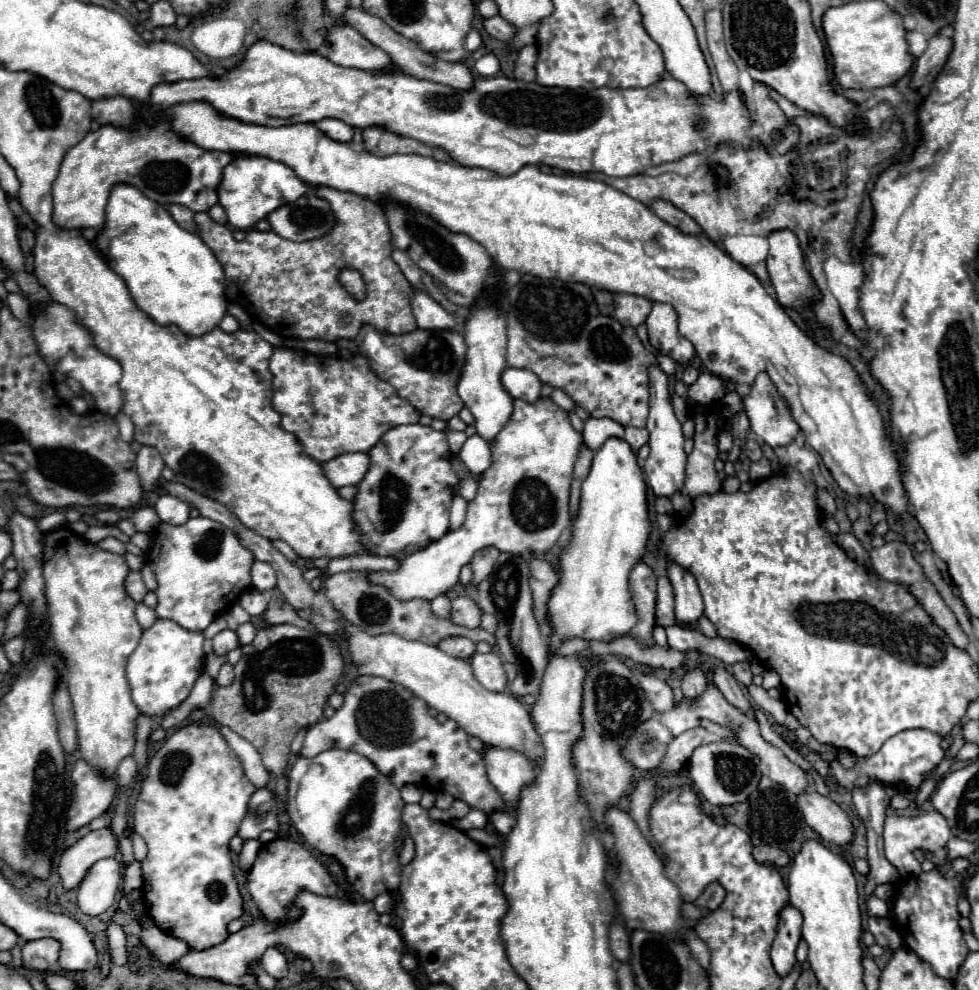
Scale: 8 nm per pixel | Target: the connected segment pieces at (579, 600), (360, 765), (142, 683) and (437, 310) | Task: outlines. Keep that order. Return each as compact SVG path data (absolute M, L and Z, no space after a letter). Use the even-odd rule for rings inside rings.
M610 438L600 450L594 452L592 470L582 484L580 512L572 524L570 542L560 554L560 572L558 572L560 584L552 590L552 598L548 604L552 650L572 636L582 636L588 640L614 640L630 632L630 628L638 622L638 618L628 590L628 574L630 568L638 560L642 560L648 534L650 534L650 520L646 506L646 482L642 478L642 470L630 446L620 438Z
M332 748L314 758L300 756L288 772L286 812L292 824L304 836L306 844L326 856L338 858L338 862L348 872L350 884L364 900L374 900L378 894L398 888L398 876L402 866L398 864L398 852L394 850L394 842L396 838L402 838L402 808L404 800L400 796L400 790L386 776L382 776L370 760L350 750Z
M158 618L152 628L144 630L138 648L130 654L126 664L126 678L132 688L132 700L142 714L164 716L186 700L196 678L202 674L202 642L202 632L184 630L172 620Z
M416 292L412 298L412 310L422 330L458 330L456 316L446 312L426 292Z

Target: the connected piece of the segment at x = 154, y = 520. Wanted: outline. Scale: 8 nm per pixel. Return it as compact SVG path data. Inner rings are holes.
M148 506L136 508L136 512L132 516L132 522L134 522L134 526L136 526L138 532L152 532L160 524L154 508L148 508Z

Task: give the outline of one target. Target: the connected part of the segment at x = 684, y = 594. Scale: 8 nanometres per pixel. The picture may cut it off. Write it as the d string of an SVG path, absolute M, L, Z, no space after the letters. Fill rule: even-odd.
M668 562L668 578L674 586L676 594L676 620L682 626L688 626L690 622L698 622L704 614L704 602L702 594L698 590L698 584L694 576L684 570L682 566Z

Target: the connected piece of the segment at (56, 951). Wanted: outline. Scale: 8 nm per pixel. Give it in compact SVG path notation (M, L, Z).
M54 938L32 940L32 942L26 942L22 948L24 966L30 970L56 972L56 970L60 970L58 956L60 956L60 942Z

